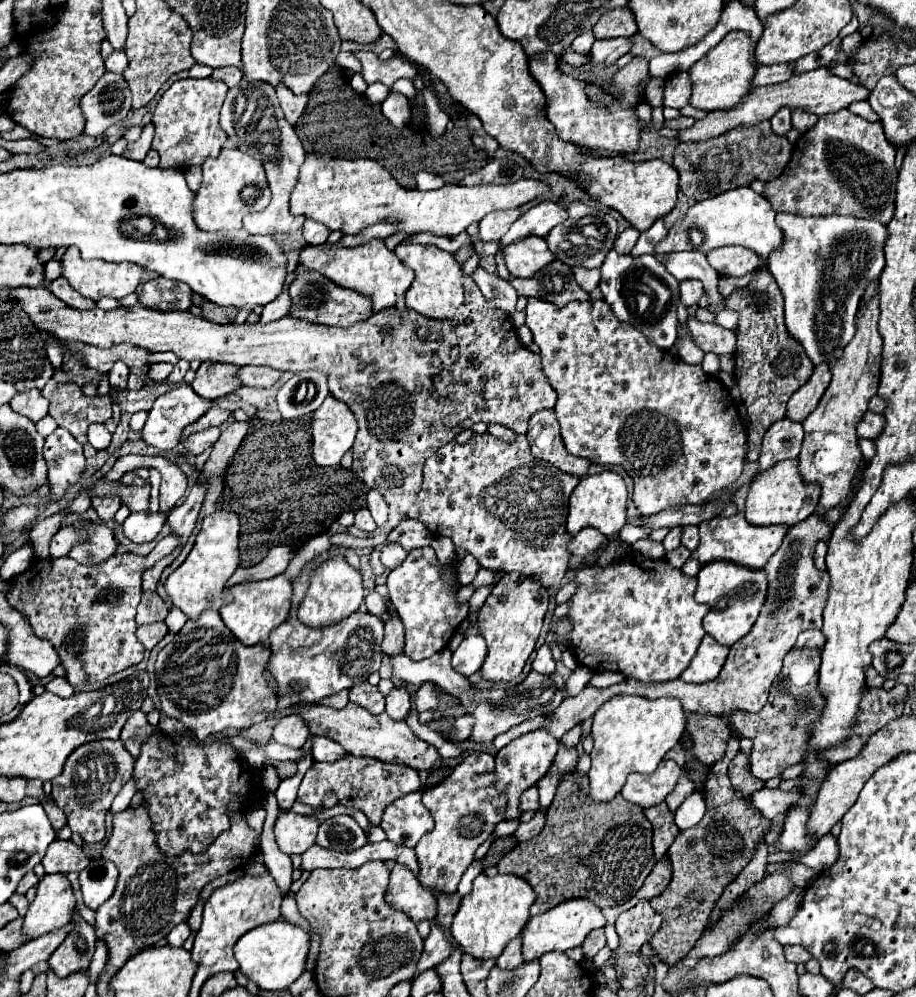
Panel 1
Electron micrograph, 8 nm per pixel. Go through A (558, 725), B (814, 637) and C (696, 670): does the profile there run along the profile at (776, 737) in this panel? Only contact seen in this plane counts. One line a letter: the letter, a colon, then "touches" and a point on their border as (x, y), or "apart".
A: touches (767, 692)
B: touches (806, 647)
C: apart

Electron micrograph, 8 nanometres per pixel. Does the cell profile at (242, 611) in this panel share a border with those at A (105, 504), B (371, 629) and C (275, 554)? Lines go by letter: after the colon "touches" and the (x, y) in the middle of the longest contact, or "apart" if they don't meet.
A: apart
B: touches (273, 629)
C: touches (254, 581)

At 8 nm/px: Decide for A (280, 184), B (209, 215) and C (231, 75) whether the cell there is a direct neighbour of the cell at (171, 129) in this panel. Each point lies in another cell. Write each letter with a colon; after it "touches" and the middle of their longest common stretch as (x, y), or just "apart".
A: touches (219, 117)
B: touches (215, 156)
C: touches (220, 80)

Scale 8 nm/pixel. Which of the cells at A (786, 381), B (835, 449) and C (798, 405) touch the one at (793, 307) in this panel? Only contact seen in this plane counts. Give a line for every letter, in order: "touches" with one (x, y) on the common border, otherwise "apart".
A: touches (783, 318)
B: touches (855, 322)
C: touches (822, 363)

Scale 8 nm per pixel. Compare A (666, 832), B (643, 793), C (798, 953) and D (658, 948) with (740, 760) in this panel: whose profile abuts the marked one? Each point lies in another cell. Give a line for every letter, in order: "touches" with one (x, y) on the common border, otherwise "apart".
A: apart
B: apart
C: apart
D: touches (729, 780)

